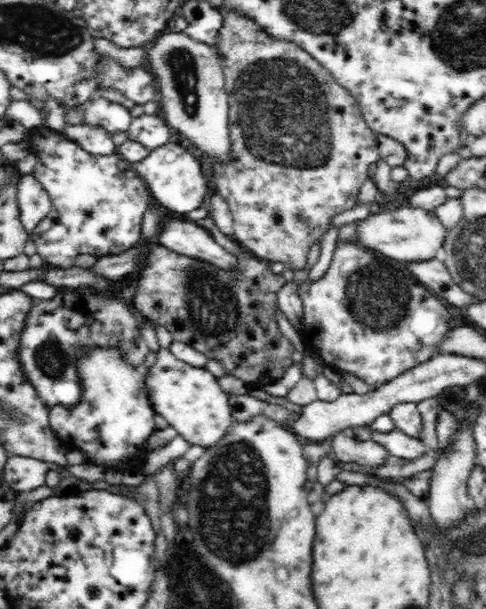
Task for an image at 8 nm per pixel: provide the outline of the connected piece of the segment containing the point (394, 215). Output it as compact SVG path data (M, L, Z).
M401 205L385 213L373 212L368 218L357 221L355 235L368 248L400 262L426 262L441 256L447 230L432 209L418 205Z

